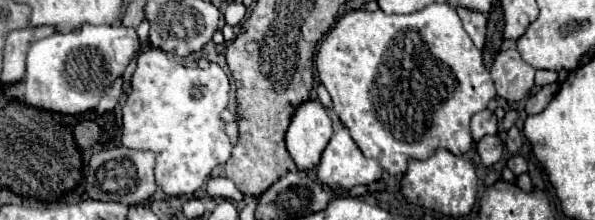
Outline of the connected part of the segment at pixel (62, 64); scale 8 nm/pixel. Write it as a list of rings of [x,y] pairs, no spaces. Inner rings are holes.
[[[81,25],[69,33],[53,33],[33,43],[27,55],[25,103],[37,109],[79,115],[93,111],[105,91],[119,79],[141,49],[135,29],[123,25]]]

